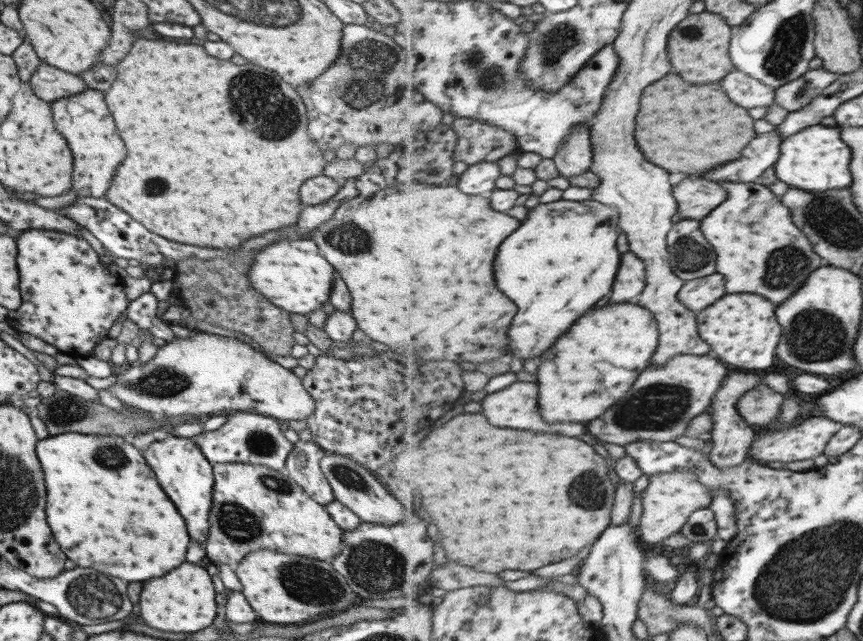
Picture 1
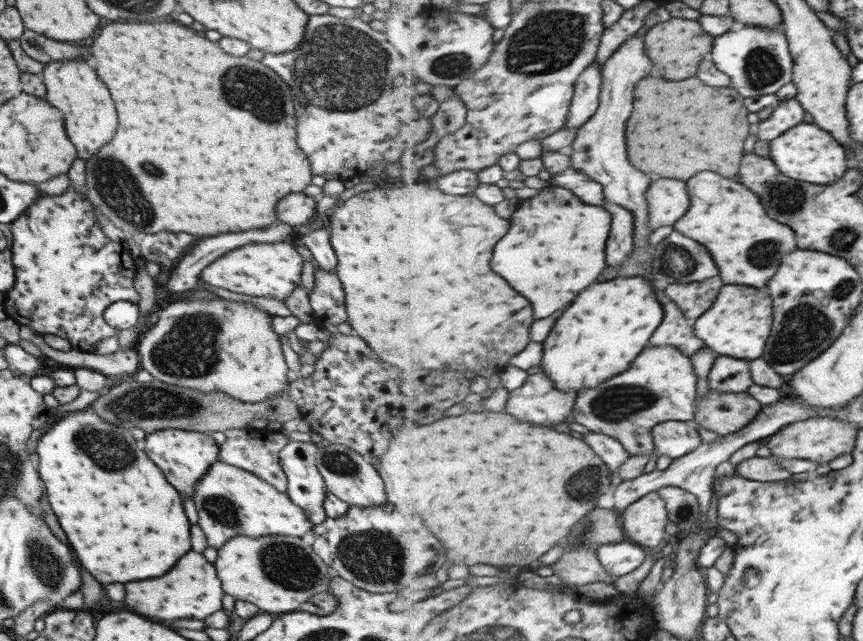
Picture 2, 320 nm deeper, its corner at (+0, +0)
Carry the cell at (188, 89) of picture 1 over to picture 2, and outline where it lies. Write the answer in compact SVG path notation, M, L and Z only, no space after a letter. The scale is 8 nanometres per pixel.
M175 22L169 24L107 24L99 30L91 44L91 54L95 58L95 72L105 82L117 110L117 130L111 142L101 146L93 158L85 164L85 192L86 198L107 220L113 223L128 236L133 232L143 235L156 232L187 232L193 236L215 236L221 232L243 232L251 228L265 228L271 224L279 224L275 218L275 204L289 192L302 192L311 180L310 162L305 154L295 144L295 120L293 120L293 102L289 96L287 86L273 74L269 67L263 66L261 61L254 61L246 56L233 58L223 54L215 42L209 42L197 36L193 30L177 26Z

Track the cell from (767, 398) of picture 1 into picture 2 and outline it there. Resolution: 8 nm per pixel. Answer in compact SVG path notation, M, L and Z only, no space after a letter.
M709 390L705 398L696 400L696 413L694 422L709 431L717 433L717 435L728 436L745 429L749 424L752 424L757 418L757 415L762 411L764 406L758 399L755 399L747 392L739 394L723 394L723 392L713 392Z

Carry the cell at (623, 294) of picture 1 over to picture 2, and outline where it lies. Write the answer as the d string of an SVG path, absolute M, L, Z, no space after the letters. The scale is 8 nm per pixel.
M604 200L605 207L612 214L612 229L609 236L607 258L611 266L621 266L628 261L635 250L634 233L636 216L632 210L627 210L620 204Z

